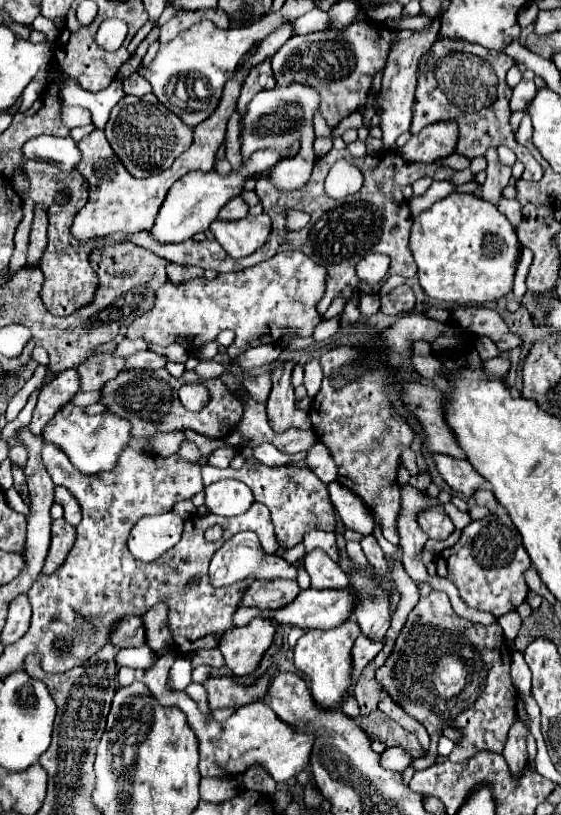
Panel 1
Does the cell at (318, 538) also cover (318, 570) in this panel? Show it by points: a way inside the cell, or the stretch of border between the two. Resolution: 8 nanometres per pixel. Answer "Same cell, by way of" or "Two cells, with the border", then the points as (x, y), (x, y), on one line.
Two cells, with the border (307, 552), (313, 551), (315, 548), (320, 548), (323, 549), (335, 562), (338, 562)

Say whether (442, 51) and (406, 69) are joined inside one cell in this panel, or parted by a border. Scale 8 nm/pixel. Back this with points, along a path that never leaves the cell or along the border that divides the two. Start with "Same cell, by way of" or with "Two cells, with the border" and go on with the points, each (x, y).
Two cells, with the border (411, 132), (417, 95), (418, 65), (421, 62), (421, 58), (431, 50), (439, 34)

